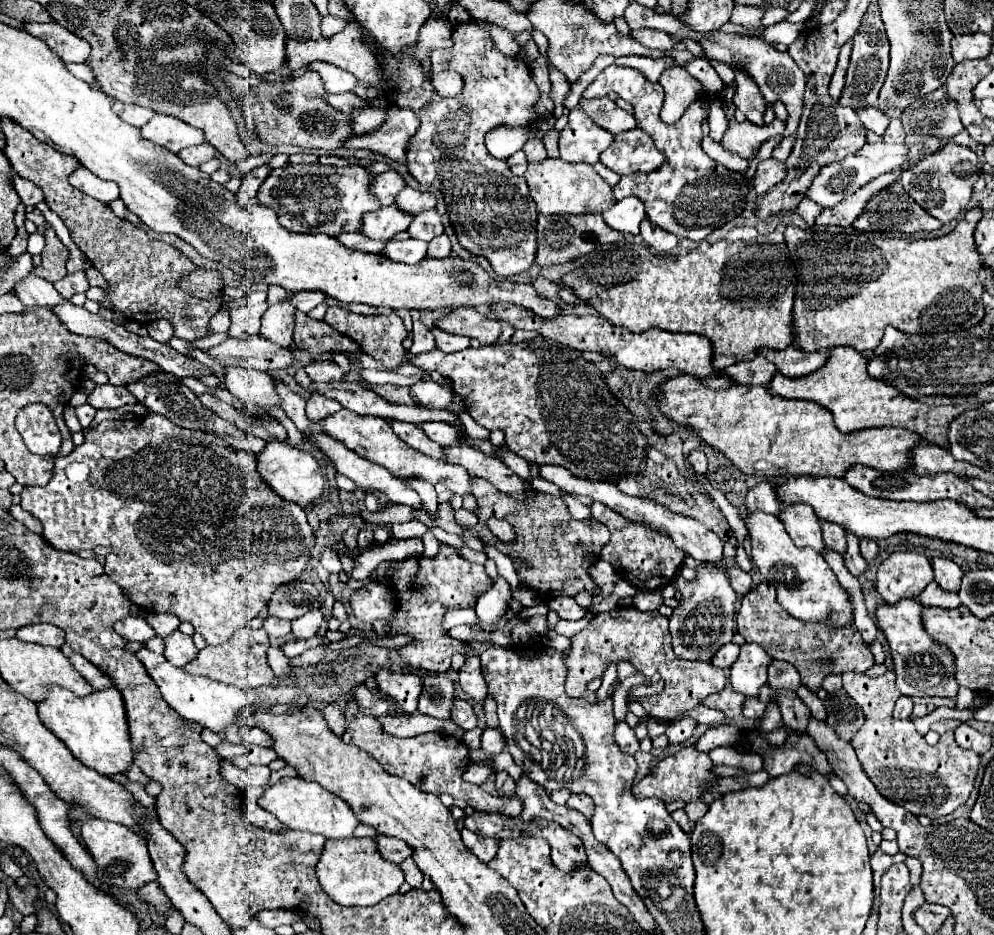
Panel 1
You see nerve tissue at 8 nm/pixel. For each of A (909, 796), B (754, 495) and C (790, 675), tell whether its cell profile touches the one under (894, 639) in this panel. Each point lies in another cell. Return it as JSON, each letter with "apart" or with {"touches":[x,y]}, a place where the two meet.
{"A":{"touches":[896,684]},"B":"apart","C":"apart"}

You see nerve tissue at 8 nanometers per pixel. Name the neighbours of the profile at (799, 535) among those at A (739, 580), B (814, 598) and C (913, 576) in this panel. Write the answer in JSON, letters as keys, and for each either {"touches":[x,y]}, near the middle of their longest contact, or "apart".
{"A":"apart","B":{"touches":[792,538]},"C":"apart"}

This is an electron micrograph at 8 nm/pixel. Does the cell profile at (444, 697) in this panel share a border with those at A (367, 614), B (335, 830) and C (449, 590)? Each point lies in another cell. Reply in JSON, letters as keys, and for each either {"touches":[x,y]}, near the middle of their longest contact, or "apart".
{"A":"apart","B":"apart","C":{"touches":[433,674]}}

